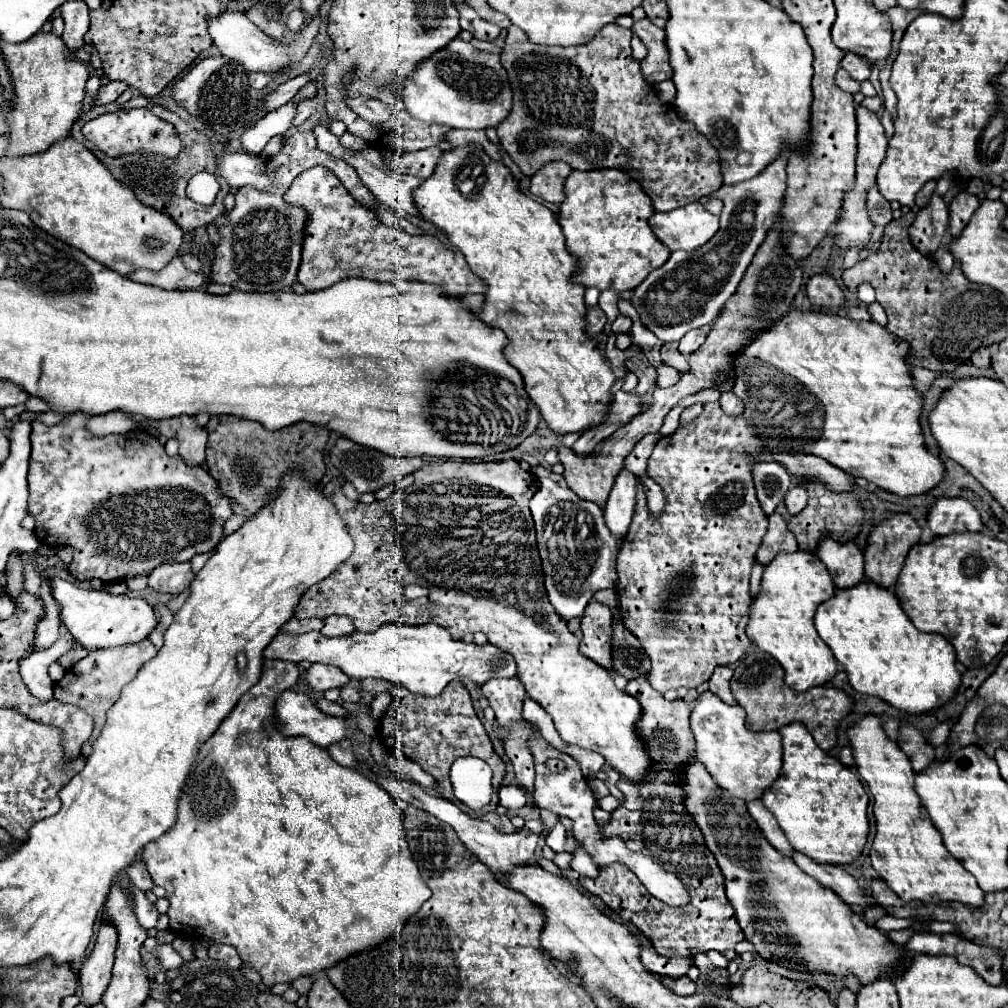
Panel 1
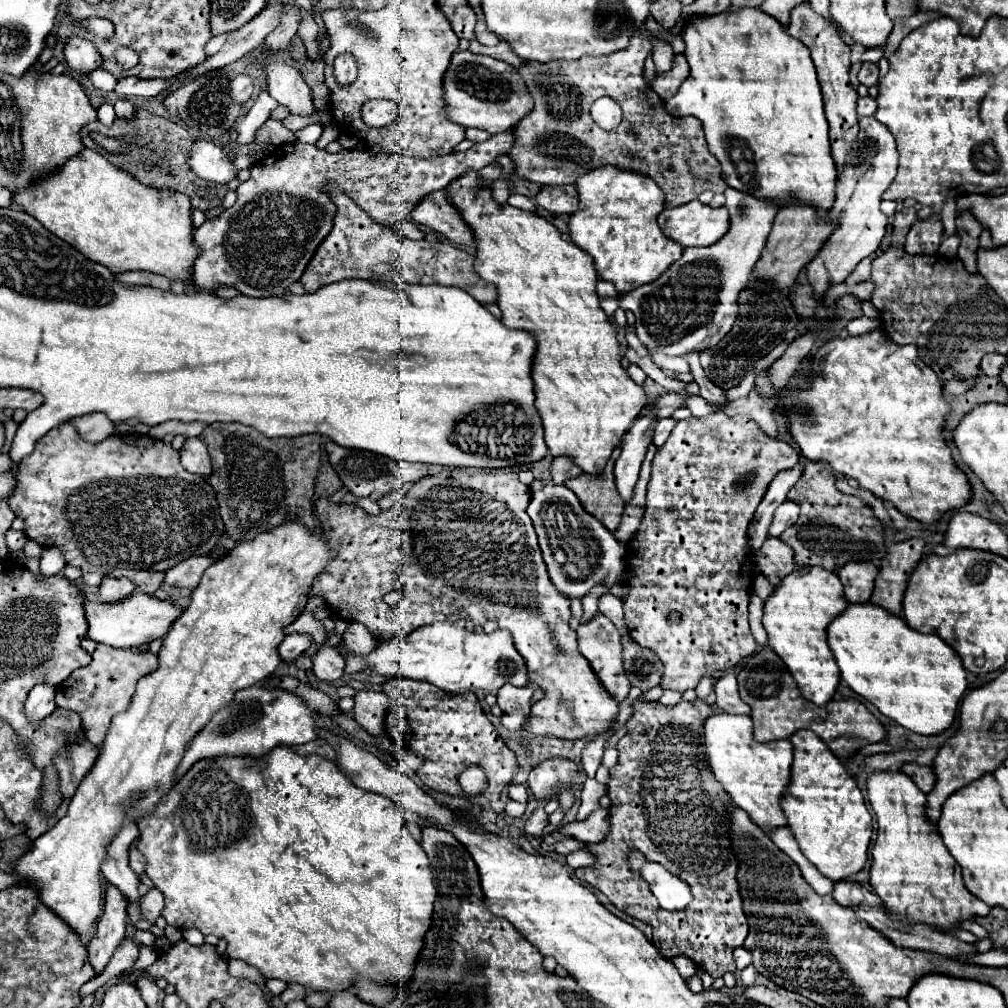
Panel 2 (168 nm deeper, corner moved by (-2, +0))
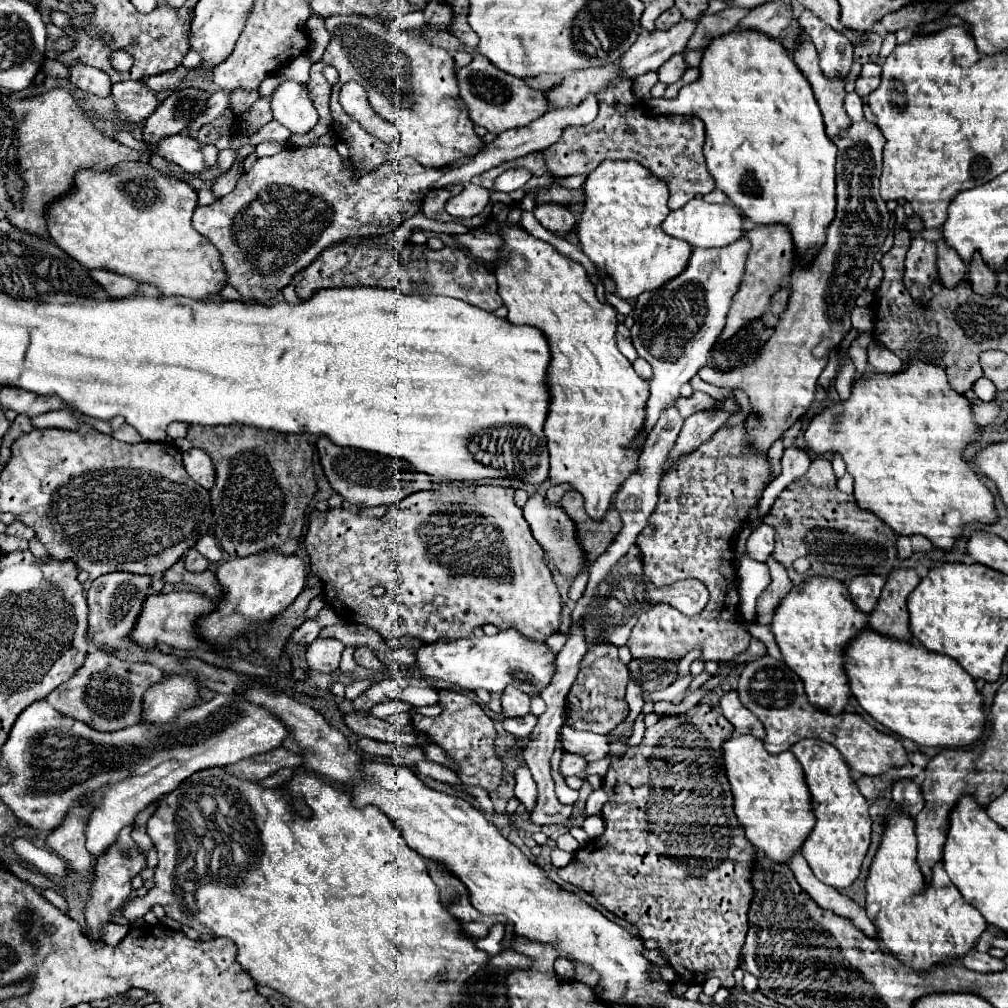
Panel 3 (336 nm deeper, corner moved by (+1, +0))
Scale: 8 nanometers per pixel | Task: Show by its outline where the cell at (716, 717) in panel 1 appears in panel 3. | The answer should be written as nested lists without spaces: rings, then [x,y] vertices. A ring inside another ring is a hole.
[[[728,691],[720,697],[720,709],[738,733],[724,743],[724,767],[734,793],[736,817],[746,831],[746,839],[758,851],[764,851],[766,857],[774,859],[774,863],[788,863],[790,855],[794,855],[794,851],[800,851],[802,843],[814,827],[812,799],[804,783],[804,771],[790,751],[770,755],[764,749],[764,727],[740,703],[736,691]]]

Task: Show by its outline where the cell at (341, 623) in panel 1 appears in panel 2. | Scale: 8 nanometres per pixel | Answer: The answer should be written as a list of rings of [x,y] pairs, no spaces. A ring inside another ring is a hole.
[[[349,623],[349,627],[343,633],[343,643],[353,653],[369,653],[377,645],[377,641],[367,631],[367,627],[361,623]]]

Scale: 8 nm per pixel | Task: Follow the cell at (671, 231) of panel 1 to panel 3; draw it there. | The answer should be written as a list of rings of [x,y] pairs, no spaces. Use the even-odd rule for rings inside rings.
[[[694,197],[684,207],[670,211],[666,221],[662,223],[662,229],[692,247],[726,247],[734,241],[738,241],[744,235],[744,223],[742,223],[742,211],[730,203],[724,205],[710,205],[700,197]]]

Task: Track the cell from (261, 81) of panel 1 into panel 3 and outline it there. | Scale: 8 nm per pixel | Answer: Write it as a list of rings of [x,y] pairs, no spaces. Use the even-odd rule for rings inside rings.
[[[216,91],[216,93],[208,99],[202,115],[198,115],[198,119],[194,119],[194,123],[190,123],[190,127],[186,127],[188,135],[190,135],[192,139],[196,139],[200,127],[208,125],[210,121],[214,121],[216,117],[220,117],[220,115],[226,113],[228,109],[230,109],[230,93],[226,93],[226,91]]]

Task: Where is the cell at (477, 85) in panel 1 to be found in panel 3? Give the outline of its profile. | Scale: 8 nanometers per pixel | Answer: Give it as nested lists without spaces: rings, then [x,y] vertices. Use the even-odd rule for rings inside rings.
[[[474,55],[470,65],[458,69],[458,87],[460,87],[460,97],[464,99],[470,111],[472,123],[486,127],[490,133],[496,135],[508,129],[526,127],[548,111],[548,97],[544,91],[532,89],[522,79],[502,73],[492,63],[488,63],[482,55]]]

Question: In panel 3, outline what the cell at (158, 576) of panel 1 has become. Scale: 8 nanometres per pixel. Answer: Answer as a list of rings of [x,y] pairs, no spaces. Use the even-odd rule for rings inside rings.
[[[196,549],[186,551],[184,563],[186,563],[186,569],[188,569],[188,571],[194,571],[194,573],[206,571],[206,567],[208,567],[208,559],[206,559],[206,557],[202,557]]]

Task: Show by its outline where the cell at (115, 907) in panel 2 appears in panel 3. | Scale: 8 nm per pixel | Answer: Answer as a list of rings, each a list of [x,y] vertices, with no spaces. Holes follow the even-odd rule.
[[[132,825],[122,829],[122,835],[118,835],[118,843],[114,843],[114,847],[110,847],[110,851],[106,851],[106,855],[100,855],[96,859],[96,867],[94,867],[94,877],[90,881],[90,893],[88,893],[88,901],[86,901],[86,909],[84,909],[84,917],[88,921],[90,927],[90,937],[92,939],[100,939],[100,925],[110,923],[112,911],[120,909],[130,893],[132,893],[132,877],[138,875],[144,867],[146,867],[146,855],[138,849],[138,845],[132,841],[130,833],[132,833]]]

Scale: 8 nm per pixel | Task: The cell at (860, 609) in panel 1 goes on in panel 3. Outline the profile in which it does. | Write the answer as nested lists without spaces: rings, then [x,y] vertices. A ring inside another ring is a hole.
[[[872,629],[862,631],[858,639],[854,639],[848,645],[844,659],[850,689],[858,699],[860,707],[892,733],[924,747],[948,747],[948,749],[972,745],[982,737],[986,725],[982,695],[978,693],[974,679],[954,659],[926,651],[922,645],[916,643],[888,639]]]

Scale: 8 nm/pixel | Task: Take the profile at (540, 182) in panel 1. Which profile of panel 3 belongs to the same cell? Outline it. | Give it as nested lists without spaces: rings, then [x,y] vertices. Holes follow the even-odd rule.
[[[556,203],[538,205],[534,209],[534,217],[542,223],[544,229],[552,231],[558,237],[566,237],[576,225],[576,215],[572,211],[568,211],[566,207],[556,205]]]

